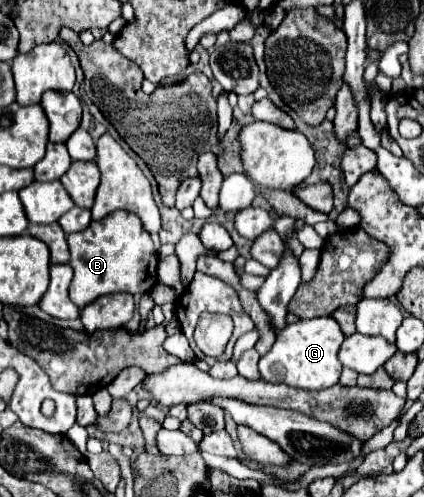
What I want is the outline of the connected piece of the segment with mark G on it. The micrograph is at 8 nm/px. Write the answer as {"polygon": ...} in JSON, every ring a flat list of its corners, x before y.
{"polygon":[[315,317,315,319,299,319,293,325,287,325,273,345,273,349,261,357,259,371,261,379,269,383,285,383,297,389,321,391,339,381,341,363,337,359,337,351,343,343,345,335,341,333,337,321,333,317]]}

